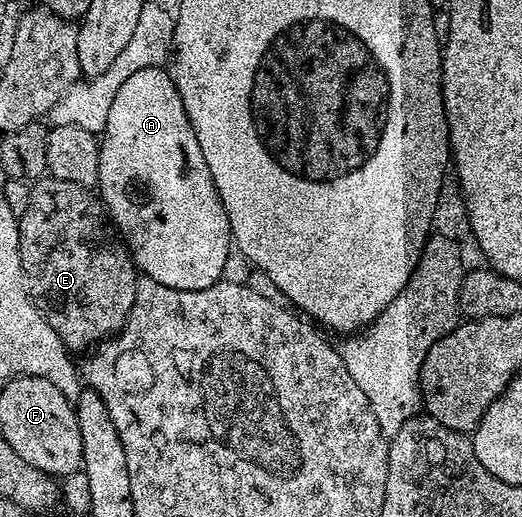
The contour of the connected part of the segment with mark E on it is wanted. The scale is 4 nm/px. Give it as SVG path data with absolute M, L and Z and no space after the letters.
M49 174L33 181L28 208L18 217L18 253L22 269L26 271L26 288L34 305L71 353L93 349L102 341L116 336L126 325L128 314L136 302L140 273L101 199L91 189Z

